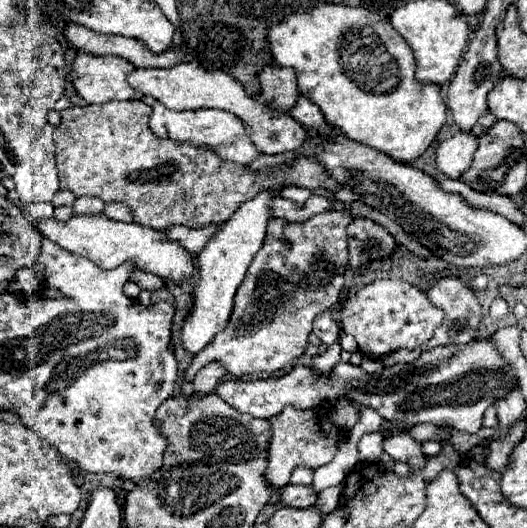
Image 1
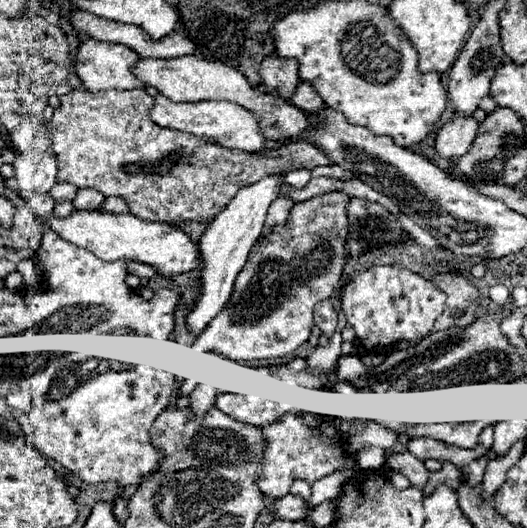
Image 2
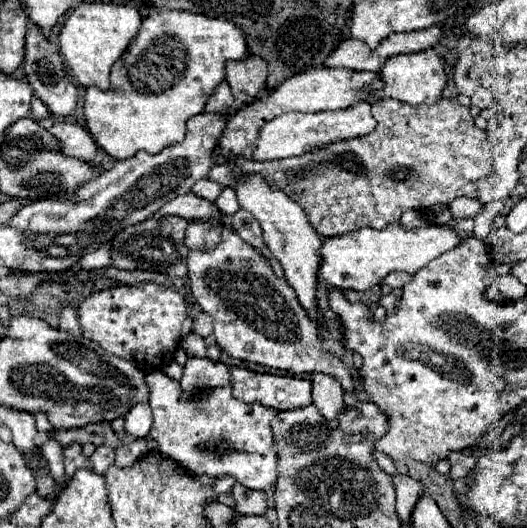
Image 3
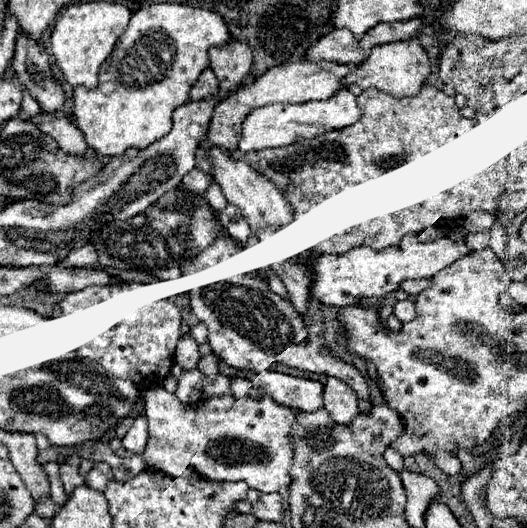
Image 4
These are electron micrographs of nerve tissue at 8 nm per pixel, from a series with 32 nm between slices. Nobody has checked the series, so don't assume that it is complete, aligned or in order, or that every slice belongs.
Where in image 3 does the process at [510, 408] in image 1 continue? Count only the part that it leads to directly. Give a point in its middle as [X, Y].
[23, 424]

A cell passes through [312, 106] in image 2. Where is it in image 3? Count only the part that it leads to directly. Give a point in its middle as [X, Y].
[222, 102]

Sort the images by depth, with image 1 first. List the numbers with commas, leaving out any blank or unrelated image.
1, 2, 3, 4

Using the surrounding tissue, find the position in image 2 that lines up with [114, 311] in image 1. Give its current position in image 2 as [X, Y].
[115, 302]

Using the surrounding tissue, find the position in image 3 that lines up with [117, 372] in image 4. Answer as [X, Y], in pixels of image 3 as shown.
[119, 355]

